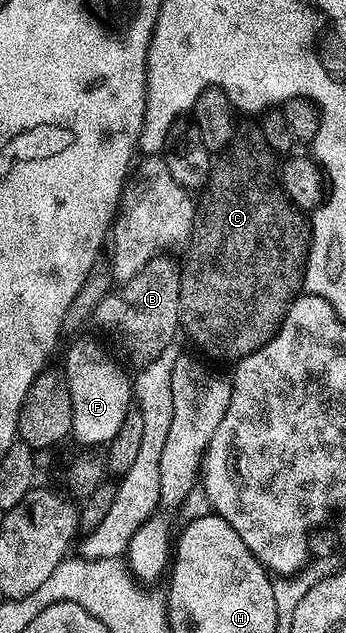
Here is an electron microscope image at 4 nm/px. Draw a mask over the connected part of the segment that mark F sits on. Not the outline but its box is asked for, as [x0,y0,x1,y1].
[64,339,134,446]

